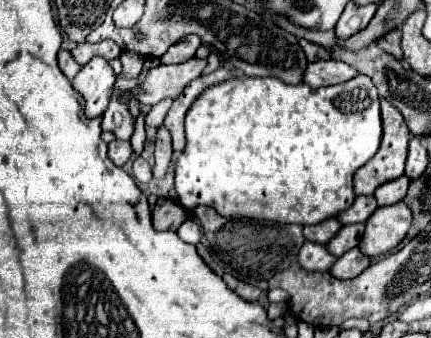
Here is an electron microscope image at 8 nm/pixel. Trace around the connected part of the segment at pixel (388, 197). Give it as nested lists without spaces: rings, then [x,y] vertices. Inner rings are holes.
[[[400,176],[398,180],[392,180],[388,184],[382,184],[378,186],[378,190],[374,192],[376,200],[378,200],[378,206],[386,206],[386,204],[398,204],[404,196],[406,196],[406,190],[410,186],[410,180],[406,176]]]

